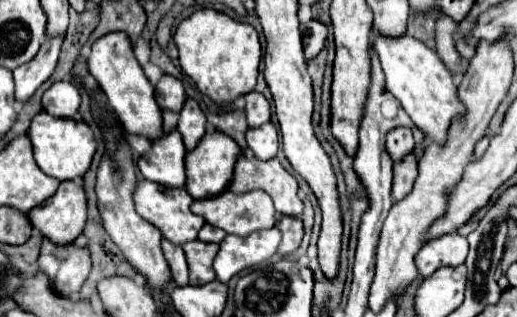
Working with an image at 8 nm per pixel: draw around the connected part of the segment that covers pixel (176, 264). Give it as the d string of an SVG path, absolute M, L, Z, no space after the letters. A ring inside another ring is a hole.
M162 240L162 252L170 264L176 286L186 286L188 284L188 264L186 264L182 246L172 246L168 240Z

